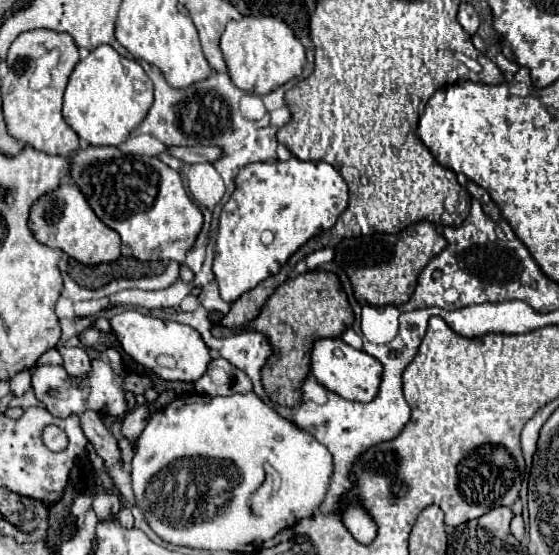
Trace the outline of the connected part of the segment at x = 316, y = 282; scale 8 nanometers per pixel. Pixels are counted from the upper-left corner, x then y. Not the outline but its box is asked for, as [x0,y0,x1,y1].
[245,271,353,407]

